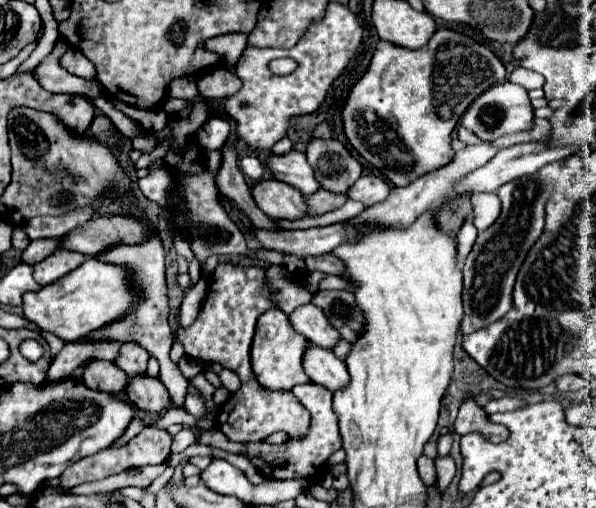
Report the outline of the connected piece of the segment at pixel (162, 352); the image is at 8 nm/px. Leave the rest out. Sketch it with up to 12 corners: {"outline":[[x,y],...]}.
{"outline":[[161,239],[117,245],[99,259],[129,265],[145,301],[89,337],[137,341],[159,379],[183,405],[187,379],[169,359],[165,251]]}

